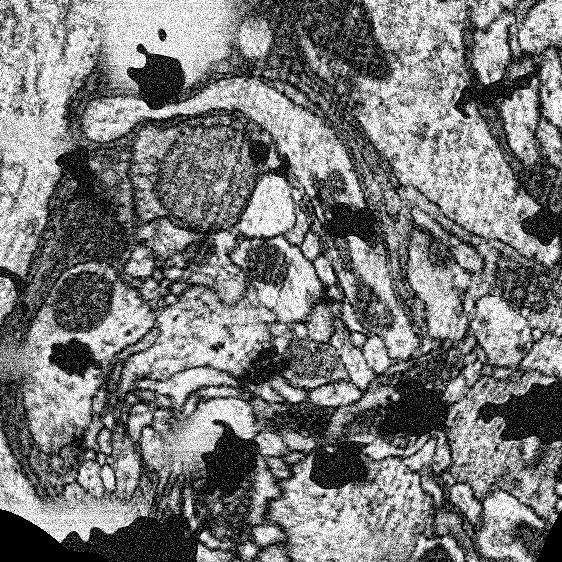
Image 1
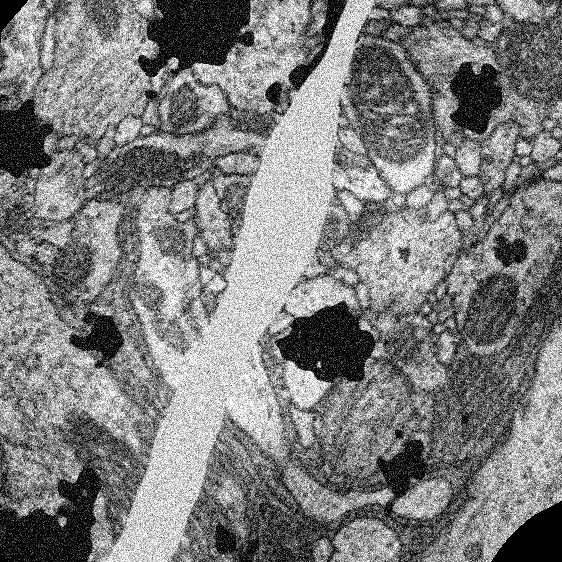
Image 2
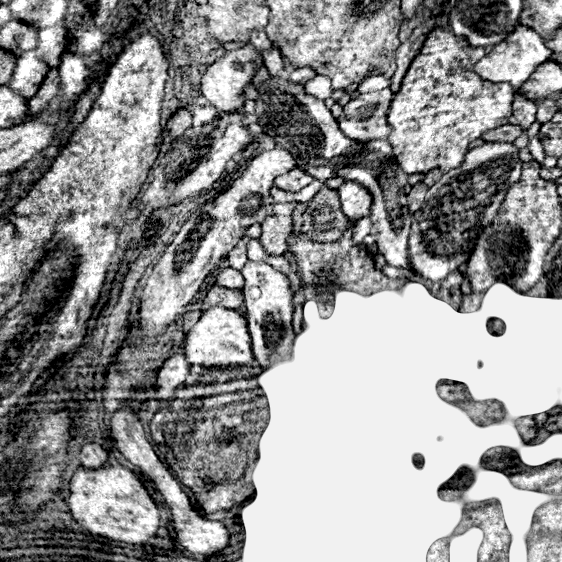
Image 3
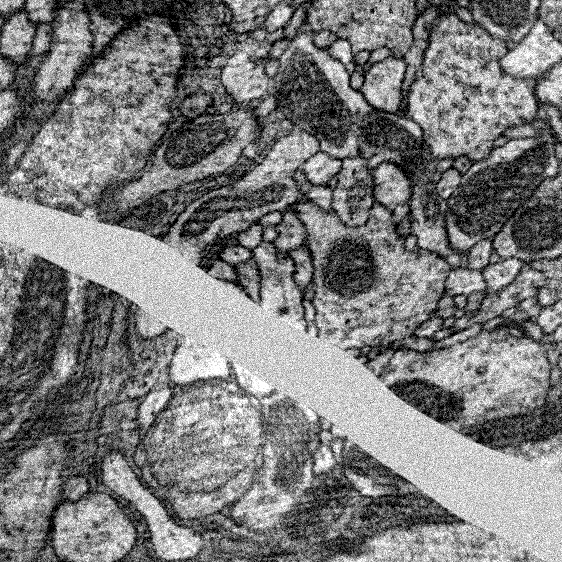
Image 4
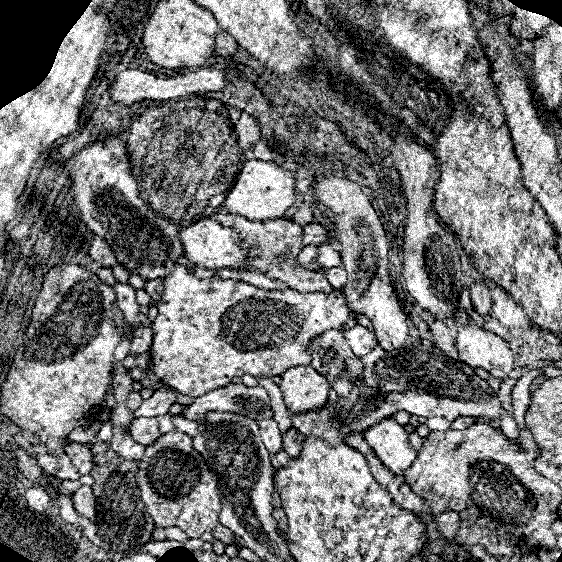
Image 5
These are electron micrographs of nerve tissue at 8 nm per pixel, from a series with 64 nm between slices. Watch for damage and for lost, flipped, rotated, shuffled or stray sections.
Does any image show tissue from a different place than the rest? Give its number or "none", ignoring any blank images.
none

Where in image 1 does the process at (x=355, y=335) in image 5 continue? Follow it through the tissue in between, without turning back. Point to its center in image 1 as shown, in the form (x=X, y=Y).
(x=377, y=358)

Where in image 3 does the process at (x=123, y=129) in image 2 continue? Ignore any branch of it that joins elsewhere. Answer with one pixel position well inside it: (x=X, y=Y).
(x=319, y=87)

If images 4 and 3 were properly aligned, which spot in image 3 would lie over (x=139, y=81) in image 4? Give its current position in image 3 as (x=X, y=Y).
(x=132, y=103)

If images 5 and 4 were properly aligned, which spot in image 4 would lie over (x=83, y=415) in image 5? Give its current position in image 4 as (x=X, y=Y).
(x=507, y=337)

